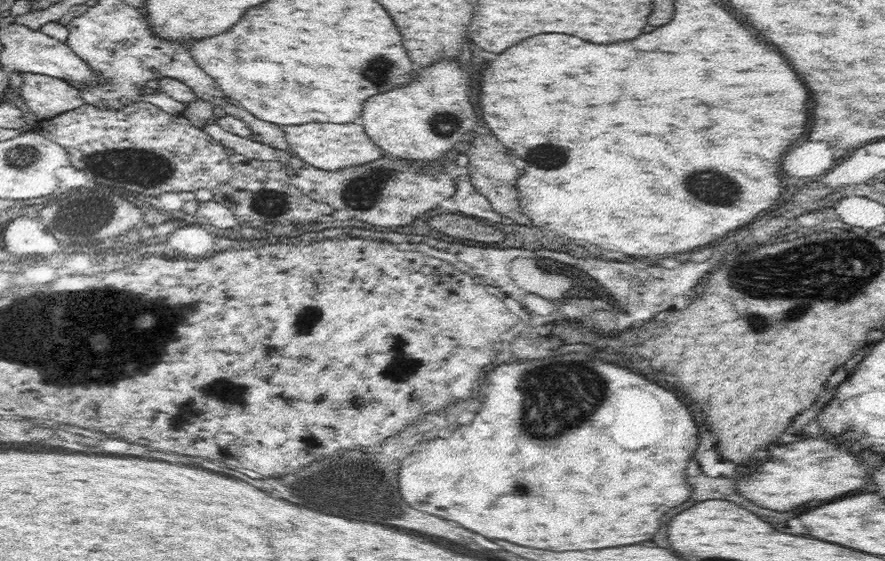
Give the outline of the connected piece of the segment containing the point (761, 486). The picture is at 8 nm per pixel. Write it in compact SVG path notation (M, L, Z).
M806 438L800 440L800 448L808 450L808 456L800 462L766 462L754 474L738 482L738 490L748 500L766 506L776 512L788 512L794 506L806 504L810 500L832 500L836 496L846 496L854 490L860 490L868 482L868 468L864 462L824 438Z

